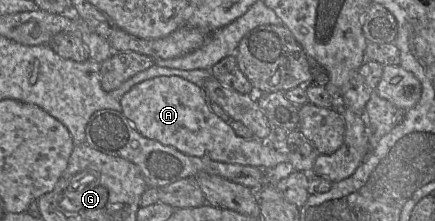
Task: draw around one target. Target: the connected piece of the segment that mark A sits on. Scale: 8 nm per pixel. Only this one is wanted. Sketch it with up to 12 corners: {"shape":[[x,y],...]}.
{"shape":[[158,76],[126,92],[142,136],[185,154],[284,169],[289,152],[238,136],[203,88]]}

